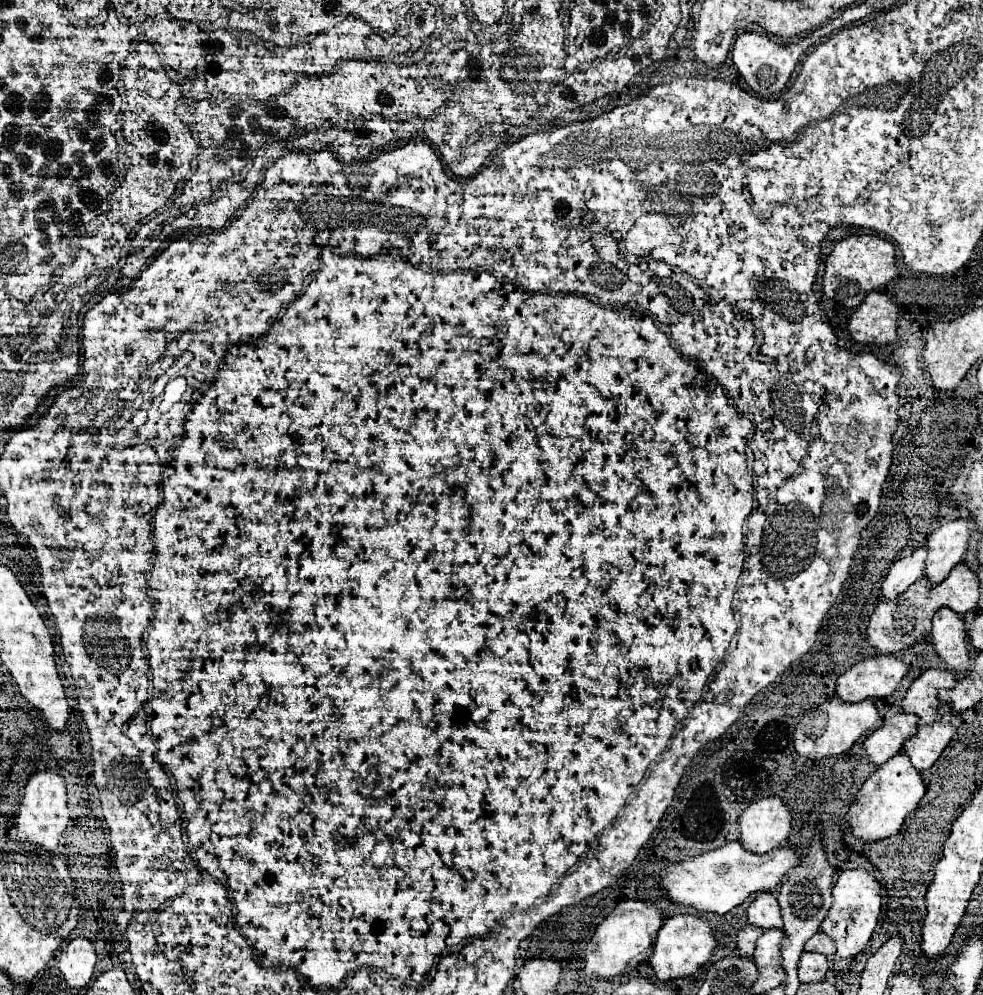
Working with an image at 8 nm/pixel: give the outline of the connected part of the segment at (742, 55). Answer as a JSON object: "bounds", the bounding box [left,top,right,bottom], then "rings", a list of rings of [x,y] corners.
{"bounds":[732,32,816,98],"rings":[[[742,32],[732,48],[732,60],[740,72],[740,76],[748,82],[748,86],[752,90],[756,90],[758,94],[762,94],[762,98],[770,98],[768,94],[776,94],[780,90],[784,90],[784,86],[790,80],[790,74],[794,72],[796,64],[800,62],[802,54],[816,44],[816,32],[810,36],[800,38],[798,42],[792,44],[778,44],[774,42],[768,34],[760,34],[760,32]]]}

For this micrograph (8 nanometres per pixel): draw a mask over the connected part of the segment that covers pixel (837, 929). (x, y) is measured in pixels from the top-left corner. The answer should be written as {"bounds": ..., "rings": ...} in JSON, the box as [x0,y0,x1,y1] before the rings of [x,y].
{"bounds":[820,868,882,958],"rings":[[[852,868],[840,874],[838,882],[832,888],[832,896],[834,896],[832,908],[824,918],[820,930],[824,930],[836,942],[838,956],[842,958],[856,956],[858,952],[864,950],[864,946],[868,944],[874,932],[874,926],[878,924],[878,918],[882,912],[882,886],[872,872],[862,868]]]}

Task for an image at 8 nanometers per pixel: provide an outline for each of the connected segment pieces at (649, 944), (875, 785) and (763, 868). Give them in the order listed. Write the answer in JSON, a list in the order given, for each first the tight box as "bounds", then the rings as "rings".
[{"bounds":[586,900,664,978],"rings":[[[624,900],[620,902],[596,928],[588,948],[586,948],[586,974],[598,978],[614,978],[630,972],[638,962],[652,956],[654,940],[658,928],[664,924],[664,912],[654,900]]]},{"bounds":[848,752,926,840],"rings":[[[898,752],[894,758],[890,758],[874,774],[868,776],[856,800],[852,802],[848,812],[852,832],[862,840],[882,840],[898,834],[906,816],[916,810],[924,794],[926,794],[926,786],[922,774],[910,764],[906,752]]]},{"bounds":[662,840,802,914],"rings":[[[734,840],[716,850],[710,850],[702,856],[684,860],[678,866],[670,866],[662,872],[662,888],[664,896],[672,902],[692,906],[702,912],[726,914],[734,906],[742,904],[754,892],[770,892],[786,882],[790,870],[798,866],[802,858],[800,850],[792,846],[780,846],[766,854],[754,854],[742,846],[742,842]]]}]

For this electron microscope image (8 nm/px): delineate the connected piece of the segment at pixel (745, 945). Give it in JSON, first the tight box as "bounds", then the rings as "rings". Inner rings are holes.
{"bounds":[738,926,762,956],"rings":[[[746,926],[744,930],[740,930],[738,934],[738,952],[742,956],[752,956],[754,948],[756,948],[756,940],[762,936],[762,928],[758,926]]]}

